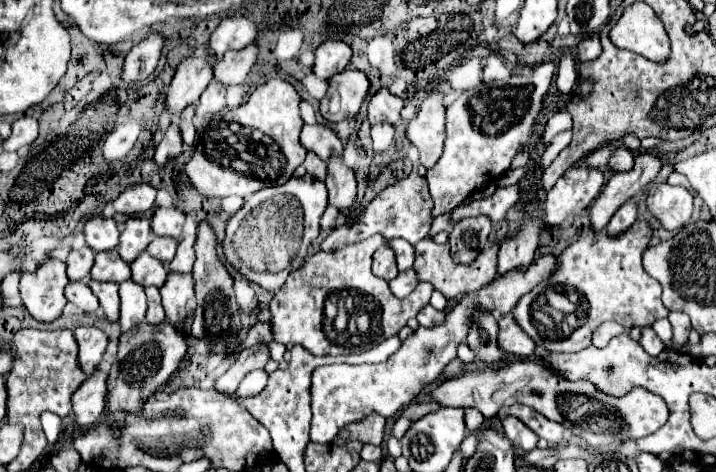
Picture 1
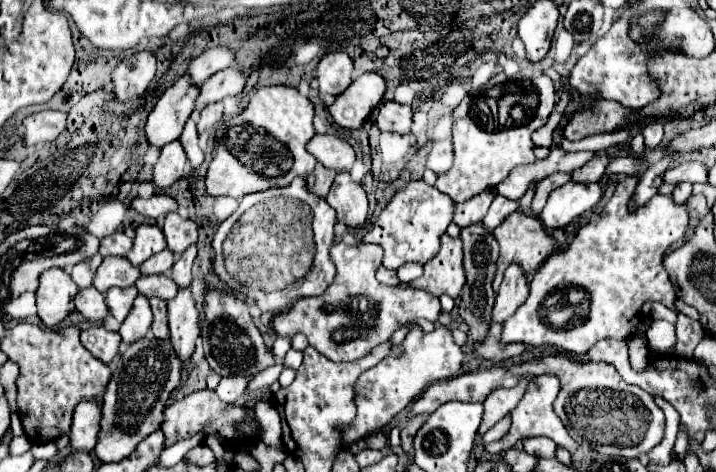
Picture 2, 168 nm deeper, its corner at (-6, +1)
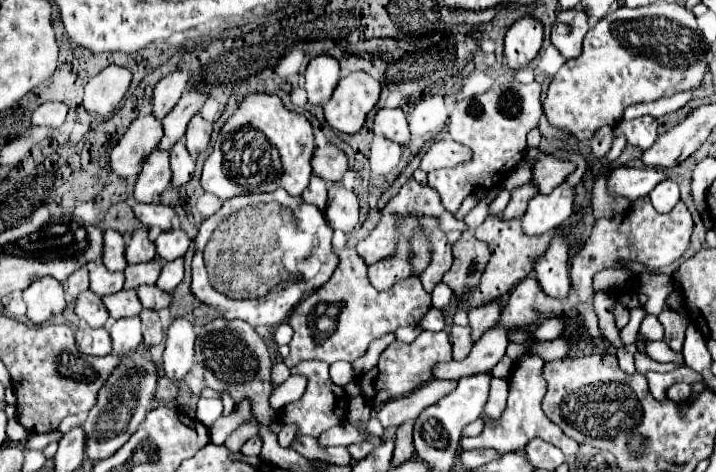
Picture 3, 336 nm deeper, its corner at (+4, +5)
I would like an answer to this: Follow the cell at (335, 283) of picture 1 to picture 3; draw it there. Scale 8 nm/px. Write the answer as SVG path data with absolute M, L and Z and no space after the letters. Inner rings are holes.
M422 228L412 232L410 254L412 276L402 280L402 284L394 284L386 292L378 292L370 284L366 264L358 252L354 248L336 250L340 264L334 276L306 300L302 300L288 320L288 324L294 328L294 338L290 342L290 356L284 360L286 366L294 368L302 360L322 360L326 364L338 360L354 362L368 350L372 340L396 332L400 326L416 326L432 306L430 294L424 292L418 278L420 272L430 264L432 254L432 246L428 244L428 236Z

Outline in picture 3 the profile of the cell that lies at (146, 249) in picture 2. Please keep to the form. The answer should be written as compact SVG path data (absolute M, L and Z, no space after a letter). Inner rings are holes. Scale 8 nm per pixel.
M140 228L132 234L130 244L126 246L126 260L128 264L140 264L140 262L150 262L156 256L154 244L148 240L148 230Z

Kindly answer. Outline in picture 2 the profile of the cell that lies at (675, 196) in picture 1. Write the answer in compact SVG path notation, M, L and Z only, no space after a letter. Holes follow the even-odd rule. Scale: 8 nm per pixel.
M682 182L676 186L676 190L674 190L674 202L676 204L686 204L690 196L692 196L692 184L690 182Z

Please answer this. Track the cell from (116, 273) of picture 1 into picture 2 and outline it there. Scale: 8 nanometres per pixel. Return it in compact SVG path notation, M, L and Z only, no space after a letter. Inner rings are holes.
M108 256L98 266L98 272L96 272L96 278L94 278L94 286L100 292L106 292L112 286L126 288L126 286L132 286L138 280L138 276L140 276L140 270L134 268L126 258Z

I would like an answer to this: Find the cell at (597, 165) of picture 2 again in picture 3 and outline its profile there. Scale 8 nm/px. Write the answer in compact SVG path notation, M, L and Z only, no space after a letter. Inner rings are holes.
M528 148L526 156L530 160L536 158L536 164L532 168L532 178L530 182L538 188L540 194L548 194L552 192L558 184L564 182L564 178L574 172L574 164L572 162L566 162L566 160L558 160L554 156L548 156L548 154L542 154L538 148Z

